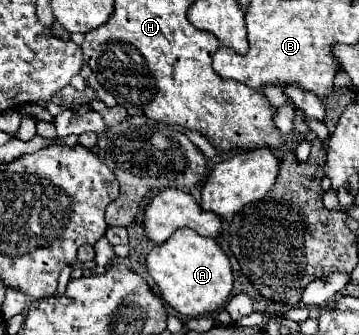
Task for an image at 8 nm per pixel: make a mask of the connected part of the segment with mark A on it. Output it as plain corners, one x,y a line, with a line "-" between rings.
178,229
166,243
156,245
146,257
146,269
160,289
162,299
184,317
216,313
230,297
232,267
220,245
192,229

